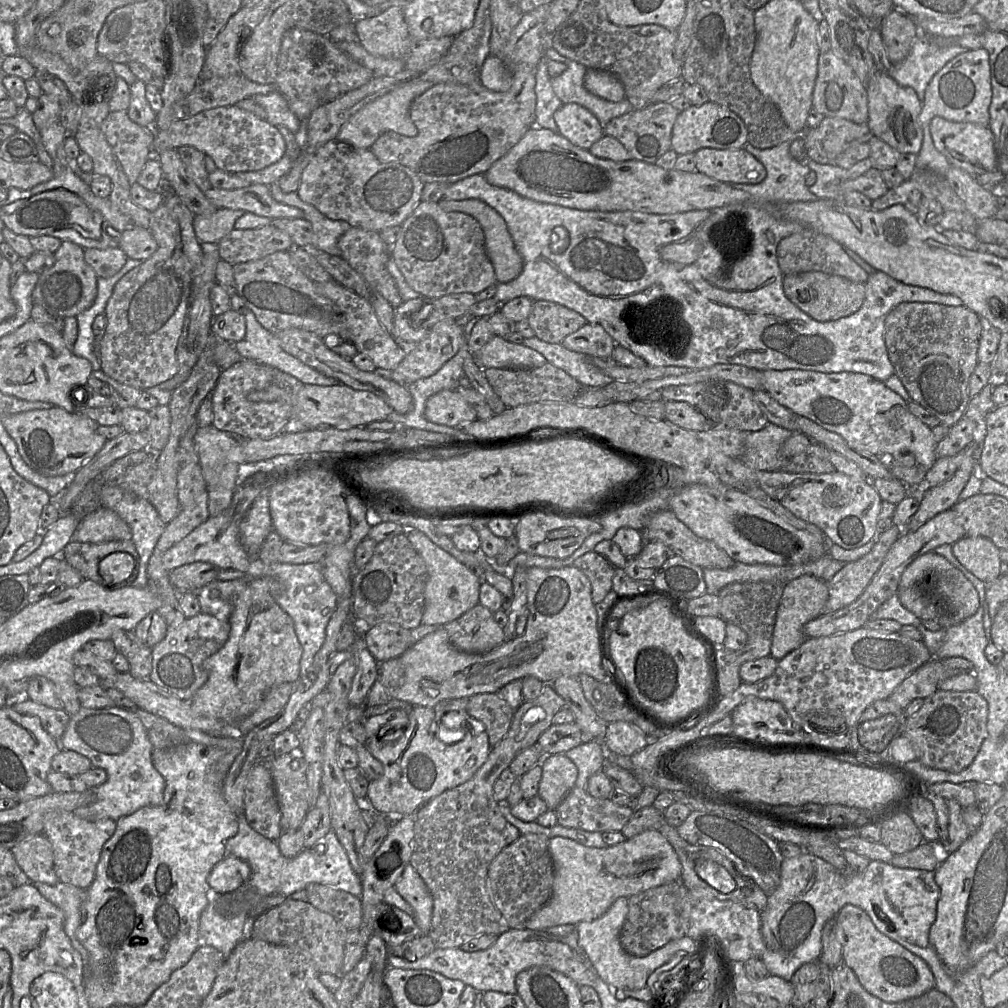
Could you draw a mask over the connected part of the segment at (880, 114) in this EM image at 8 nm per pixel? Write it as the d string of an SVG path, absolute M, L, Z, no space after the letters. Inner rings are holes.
M877 71L866 83L868 95L867 125L874 137L886 142L901 154L917 155L923 142L919 122L922 102L910 87L899 85L887 73Z

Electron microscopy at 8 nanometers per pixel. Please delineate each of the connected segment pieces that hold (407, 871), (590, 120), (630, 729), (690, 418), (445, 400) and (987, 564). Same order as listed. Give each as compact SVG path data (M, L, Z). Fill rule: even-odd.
M410 863L404 868L394 888L415 911L423 934L428 934L431 927L433 897L422 877Z
M564 103L554 113L557 132L573 145L588 150L604 135L604 125L585 107Z
M633 722L608 723L604 734L604 745L608 752L631 756L648 745L645 734Z
M665 401L665 420L688 430L707 431L717 426L698 409L683 401Z
M444 389L427 399L424 416L432 423L453 428L463 428L477 419L475 409L458 391L450 389Z
M982 536L963 537L952 544L952 552L958 561L986 584L1001 575L1000 549Z

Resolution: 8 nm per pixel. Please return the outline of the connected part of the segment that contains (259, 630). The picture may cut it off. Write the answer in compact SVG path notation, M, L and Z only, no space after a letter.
M268 576L246 580L246 589L233 602L228 619L229 637L221 649L204 661L208 678L190 700L196 714L221 720L229 726L252 714L272 687L300 679L302 646L292 619L276 601L282 585Z

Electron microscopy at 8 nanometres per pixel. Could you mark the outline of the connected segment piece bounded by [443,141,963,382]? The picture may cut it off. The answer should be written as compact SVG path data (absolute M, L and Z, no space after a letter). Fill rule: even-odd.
M787 141L768 149L758 149L747 143L744 149L763 164L767 173L766 177L758 184L730 184L748 193L750 199L745 202L730 204L720 208L692 210L674 214L649 214L636 211L583 211L556 204L536 202L525 198L512 190L489 184L483 174L475 174L450 184L445 190L443 199L480 200L496 210L505 220L514 245L522 257L523 268L520 275L514 280L507 283L497 283L495 285L496 293L494 298L499 303L505 303L517 297L529 297L533 300L545 300L560 304L582 315L589 324L601 325L617 345L632 351L635 355L643 358L650 366L679 366L698 370L711 367L715 364L738 364L759 371L801 369L822 373L856 372L870 375L881 382L885 382L894 374L894 367L889 359L884 339L885 319L888 313L897 305L904 302L938 303L949 306L962 306L963 302L955 295L941 294L928 288L908 285L895 280L884 272L875 271L869 275L865 283L866 296L863 305L857 312L847 317L820 322L811 318L795 306L784 294L784 274L779 268L776 250L782 239L802 231L804 226L797 222L781 218L776 208L780 204L810 202L818 198L817 194L812 191L812 186L807 187L805 183L806 176L810 171L814 172L814 168L809 165L807 166L807 163L800 162L791 156L791 142ZM661 319L665 320L665 337L659 336L657 332L657 322Z

